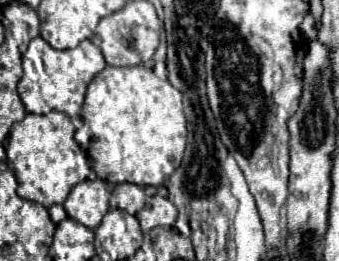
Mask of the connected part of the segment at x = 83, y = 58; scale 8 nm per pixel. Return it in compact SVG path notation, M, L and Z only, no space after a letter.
M36 37L30 41L28 51L22 55L24 75L22 75L22 81L18 83L20 99L28 113L46 115L56 109L56 111L66 113L72 119L80 117L86 87L92 81L92 77L96 73L100 73L104 67L106 67L106 61L102 57L102 51L90 39L82 41L74 49L58 51L58 49L50 47L42 37Z

